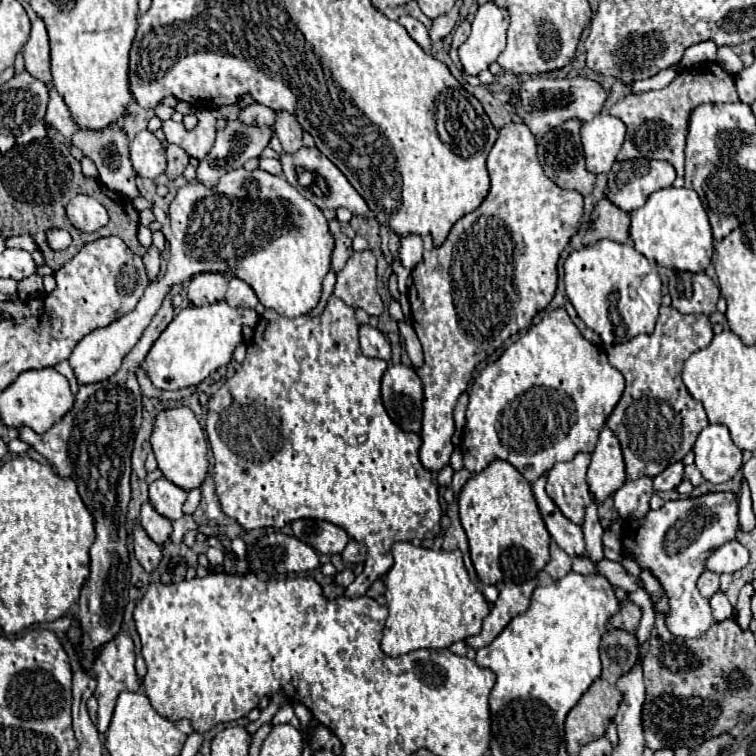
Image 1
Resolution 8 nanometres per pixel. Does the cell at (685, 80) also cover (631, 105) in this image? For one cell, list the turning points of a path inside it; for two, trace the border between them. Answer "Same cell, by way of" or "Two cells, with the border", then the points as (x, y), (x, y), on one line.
Same cell, by way of (632, 108)

